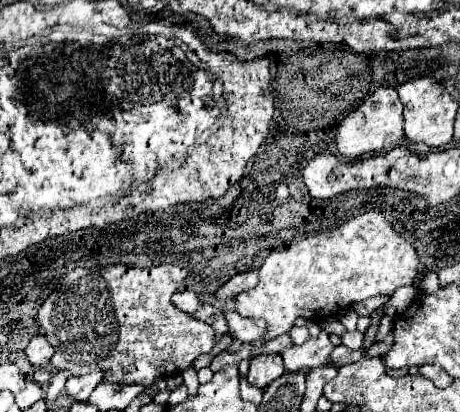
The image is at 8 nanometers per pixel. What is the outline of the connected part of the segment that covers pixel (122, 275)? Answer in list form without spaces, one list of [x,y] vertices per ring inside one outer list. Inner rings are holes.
[[[111,264],[97,268],[75,268],[65,274],[61,284],[39,306],[37,316],[49,344],[55,348],[51,364],[57,370],[69,370],[73,376],[91,374],[101,368],[107,372],[107,382],[141,382],[145,388],[163,374],[171,376],[175,372],[183,372],[199,354],[205,354],[215,346],[215,330],[209,324],[177,310],[171,302],[173,292],[185,278],[187,270],[173,264],[159,264],[151,268]]]

